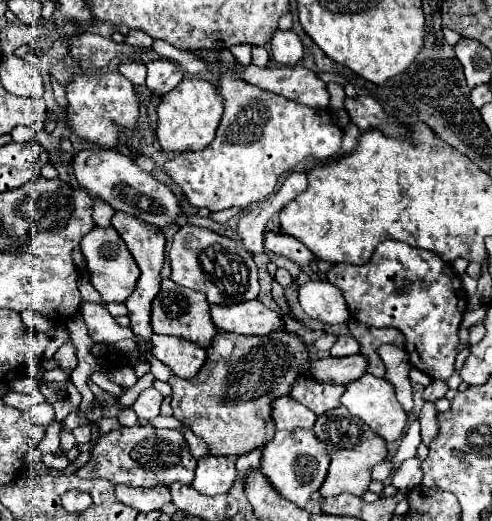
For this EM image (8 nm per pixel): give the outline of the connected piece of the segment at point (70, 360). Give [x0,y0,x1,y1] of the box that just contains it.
[53,341,77,369]

